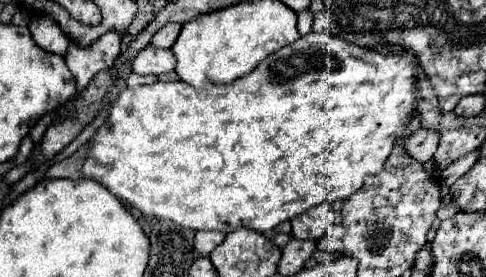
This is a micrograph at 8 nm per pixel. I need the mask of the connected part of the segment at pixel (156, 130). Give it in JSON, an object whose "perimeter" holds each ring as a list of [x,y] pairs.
{"perimeter":[[[311,31],[309,35],[283,47],[275,55],[269,55],[249,75],[243,75],[235,79],[235,83],[229,83],[229,85],[203,85],[203,89],[195,89],[183,81],[175,81],[175,83],[157,81],[153,85],[127,87],[111,103],[109,117],[89,139],[87,143],[89,149],[83,159],[81,173],[85,179],[93,179],[101,183],[115,197],[135,207],[143,215],[149,215],[155,219],[169,219],[179,227],[189,227],[195,231],[213,229],[221,233],[231,233],[237,229],[237,225],[241,225],[255,231],[271,231],[279,223],[293,219],[295,215],[301,215],[319,203],[325,203],[325,201],[333,203],[335,199],[345,199],[353,195],[363,185],[363,179],[367,175],[375,175],[383,169],[383,163],[391,153],[395,139],[403,133],[411,111],[417,109],[417,103],[415,103],[417,97],[415,97],[415,85],[413,85],[415,75],[417,75],[415,67],[417,67],[417,59],[411,57],[411,53],[381,55],[377,51],[345,43],[335,35]]]}

